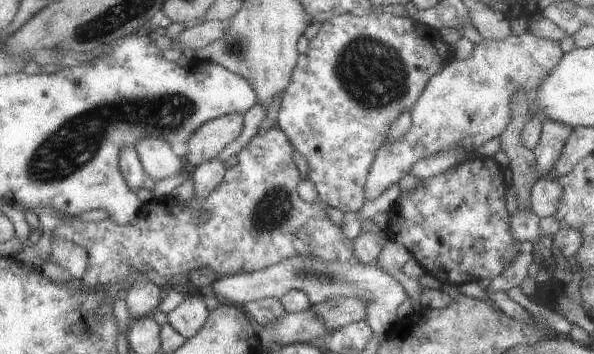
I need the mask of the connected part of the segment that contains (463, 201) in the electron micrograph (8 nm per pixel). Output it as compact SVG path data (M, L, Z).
M471 157L461 161L439 175L417 179L413 189L405 189L393 201L385 227L385 239L405 247L417 265L443 287L457 289L477 279L499 277L519 255L521 241L511 233L511 215L505 197L505 169L493 157Z

